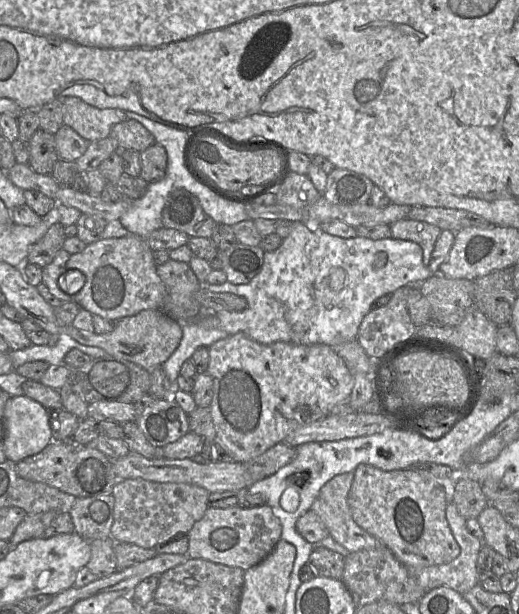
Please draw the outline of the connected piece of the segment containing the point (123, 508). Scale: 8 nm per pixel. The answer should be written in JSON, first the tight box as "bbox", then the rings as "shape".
{"bbox":[111,479,210,548],"shape":[[[144,479],[117,480],[113,489],[114,521],[111,538],[142,548],[155,548],[177,533],[188,533],[208,508],[210,492],[186,483],[158,483]]]}

